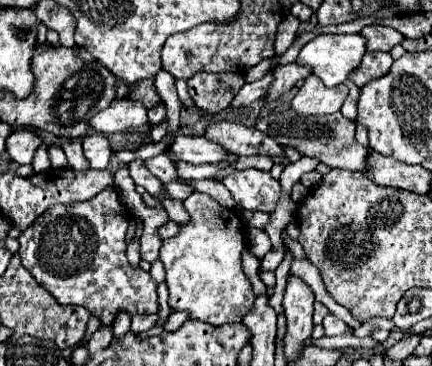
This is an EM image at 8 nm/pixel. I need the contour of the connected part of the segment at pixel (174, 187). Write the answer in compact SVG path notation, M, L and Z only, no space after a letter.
M169 182L167 184L167 192L171 194L171 198L175 198L175 200L185 200L185 198L189 198L195 190L193 190L193 186L189 186L189 184L185 184L185 182Z

